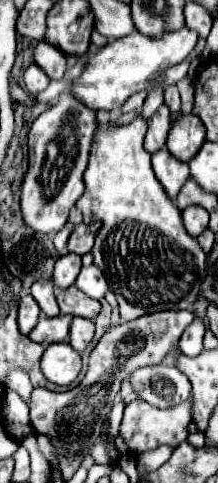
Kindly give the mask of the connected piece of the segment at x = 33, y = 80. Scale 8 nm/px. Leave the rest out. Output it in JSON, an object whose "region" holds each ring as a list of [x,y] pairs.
{"region":[[[36,64],[28,66],[28,70],[24,72],[24,82],[26,82],[26,88],[30,90],[32,96],[38,96],[42,90],[46,90],[50,78],[46,76],[46,72],[42,72]]]}

